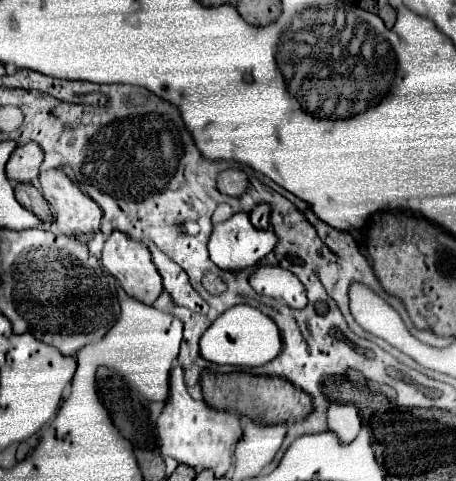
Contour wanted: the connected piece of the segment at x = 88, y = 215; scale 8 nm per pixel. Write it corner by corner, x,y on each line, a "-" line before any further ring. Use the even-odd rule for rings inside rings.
62,169
40,173
40,185
62,233
90,237
98,231
102,219
100,207
88,195
84,195

